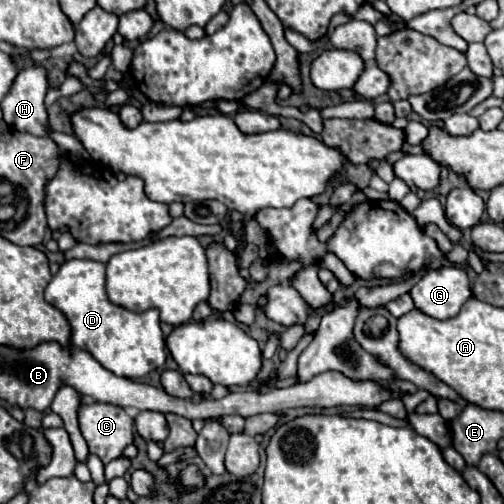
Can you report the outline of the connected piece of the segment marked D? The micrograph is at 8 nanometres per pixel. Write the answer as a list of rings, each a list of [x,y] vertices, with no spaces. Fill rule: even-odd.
[[[67,260],[65,264],[61,264],[59,272],[53,276],[49,286],[45,288],[45,300],[65,314],[71,326],[71,344],[91,352],[113,374],[125,376],[125,378],[143,378],[151,370],[157,370],[165,364],[165,338],[159,326],[159,312],[147,310],[147,312],[135,314],[109,302],[105,294],[105,264],[95,260]]]

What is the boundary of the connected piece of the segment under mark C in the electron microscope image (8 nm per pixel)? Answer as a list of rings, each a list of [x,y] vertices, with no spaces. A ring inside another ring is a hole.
[[[87,402],[79,408],[79,426],[89,452],[97,454],[105,465],[133,442],[133,418],[121,406]]]

